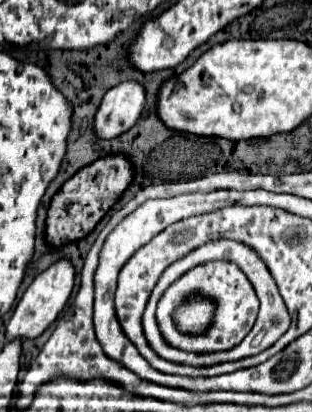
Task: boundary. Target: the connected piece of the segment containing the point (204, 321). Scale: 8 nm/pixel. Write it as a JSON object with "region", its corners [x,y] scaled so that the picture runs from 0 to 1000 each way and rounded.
{"region":[[[619,721],[612,735],[567,750],[567,765],[561,765],[567,794],[587,808],[644,808],[663,799],[683,755],[689,755],[689,740],[676,740],[676,731],[638,731],[638,721]]]}

